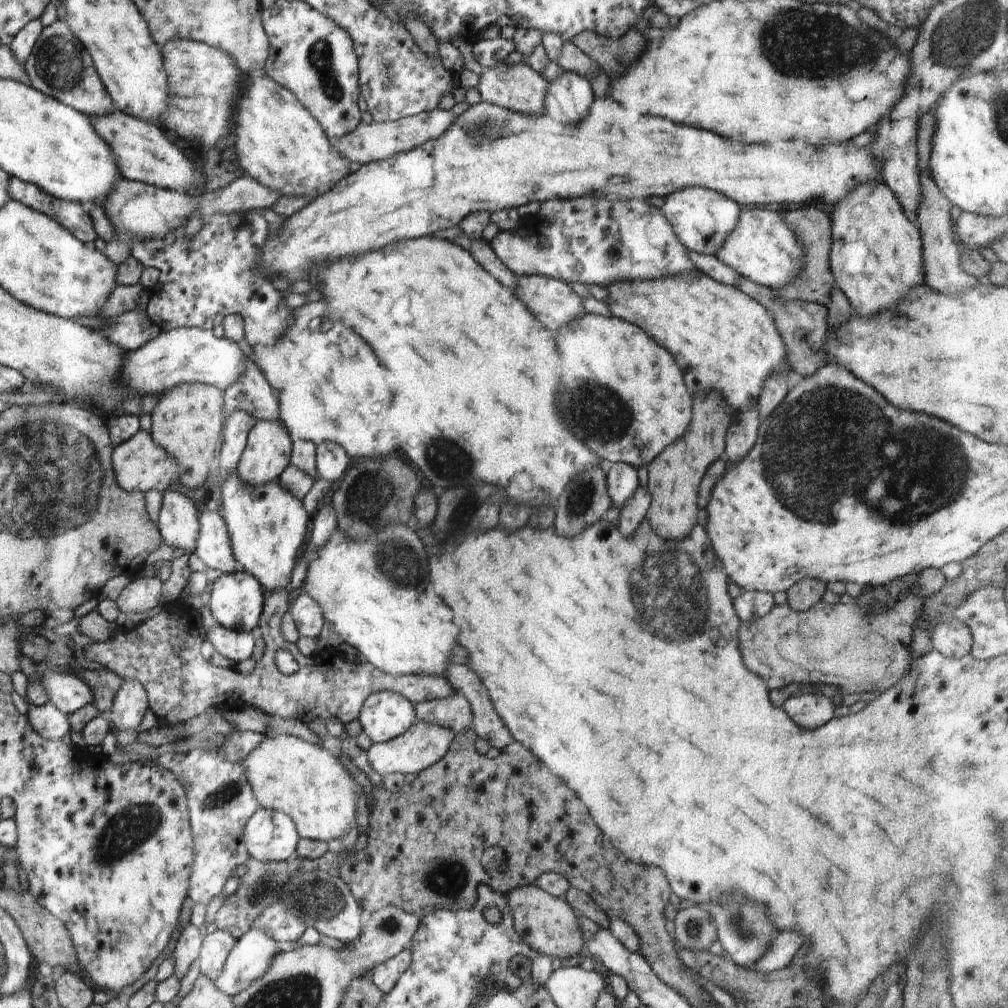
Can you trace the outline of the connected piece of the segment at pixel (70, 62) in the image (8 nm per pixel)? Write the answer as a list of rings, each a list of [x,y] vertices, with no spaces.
[[[57,19],[42,29],[30,56],[22,63],[32,87],[46,96],[55,97],[57,101],[62,101],[89,117],[111,114],[114,111],[111,93],[99,76],[91,53],[63,20]]]

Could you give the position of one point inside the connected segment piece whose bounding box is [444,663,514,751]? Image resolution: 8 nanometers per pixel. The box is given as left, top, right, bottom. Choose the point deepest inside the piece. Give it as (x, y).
(486, 723)

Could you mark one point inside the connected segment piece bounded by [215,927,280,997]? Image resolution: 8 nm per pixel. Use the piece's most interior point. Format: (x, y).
(249, 959)

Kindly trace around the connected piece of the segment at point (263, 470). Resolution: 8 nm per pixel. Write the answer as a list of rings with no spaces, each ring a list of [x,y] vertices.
[[[259,420],[247,436],[246,448],[237,464],[236,474],[245,485],[271,483],[278,480],[282,471],[291,463],[293,440],[278,421]]]

